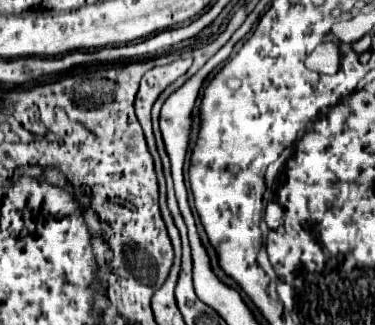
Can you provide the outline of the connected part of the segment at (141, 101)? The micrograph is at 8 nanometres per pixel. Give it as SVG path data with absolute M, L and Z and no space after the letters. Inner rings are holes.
M178 59L174 63L162 65L162 67L154 67L150 69L142 81L140 81L140 89L134 101L134 109L136 109L136 117L144 129L146 141L150 145L150 153L154 153L156 157L156 165L158 165L158 155L156 155L156 145L154 145L154 135L152 135L152 123L150 123L150 109L152 103L158 99L158 95L172 83L176 81L180 75L184 75L192 65L192 59Z

